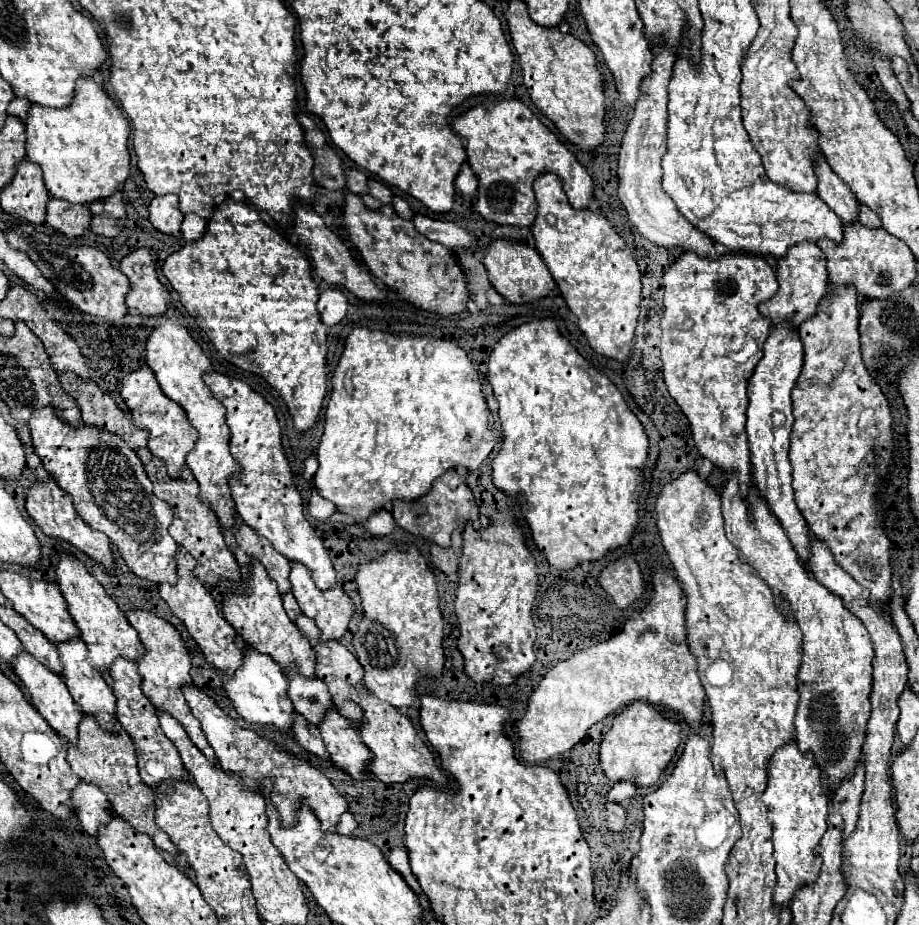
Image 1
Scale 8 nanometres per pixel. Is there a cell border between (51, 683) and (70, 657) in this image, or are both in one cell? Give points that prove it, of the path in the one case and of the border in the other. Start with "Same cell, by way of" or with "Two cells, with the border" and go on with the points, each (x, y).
Two cells, with the border (59, 674), (63, 683), (66, 683), (74, 702), (79, 704), (83, 713)

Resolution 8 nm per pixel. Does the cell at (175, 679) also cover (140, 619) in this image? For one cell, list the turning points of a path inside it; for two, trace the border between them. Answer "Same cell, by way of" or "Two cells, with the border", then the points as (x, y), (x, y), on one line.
Same cell, by way of (173, 676), (156, 643)

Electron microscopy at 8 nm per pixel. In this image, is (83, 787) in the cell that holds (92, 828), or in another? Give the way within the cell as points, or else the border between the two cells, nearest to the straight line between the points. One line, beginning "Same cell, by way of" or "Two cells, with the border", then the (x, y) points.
Same cell, by way of (94, 816)

